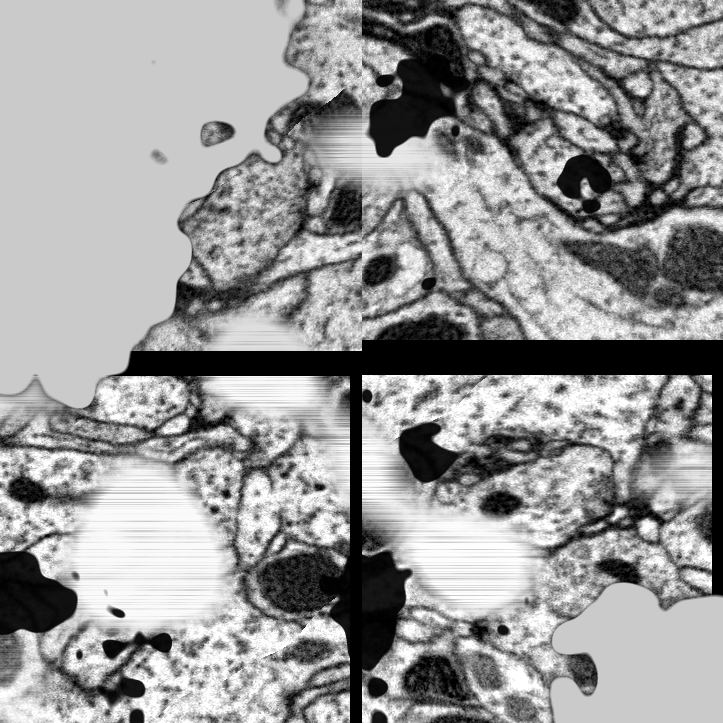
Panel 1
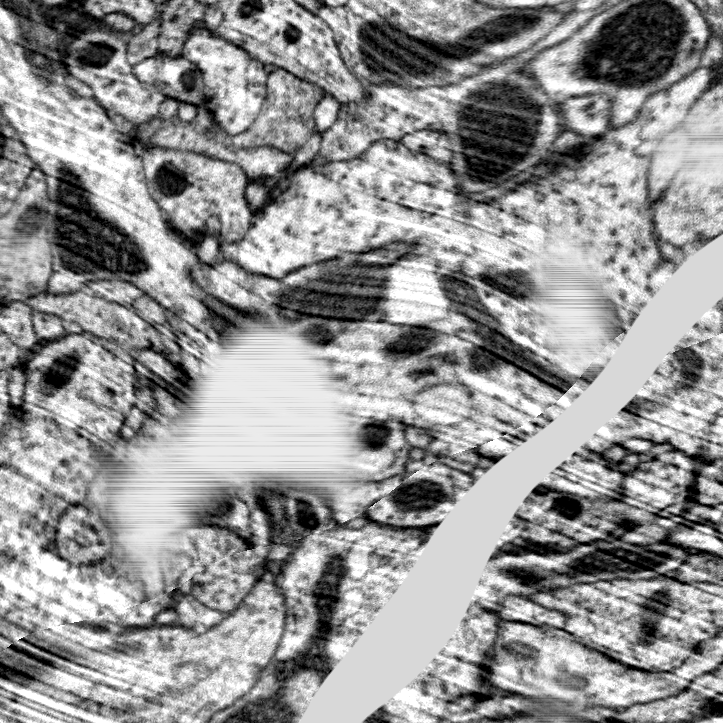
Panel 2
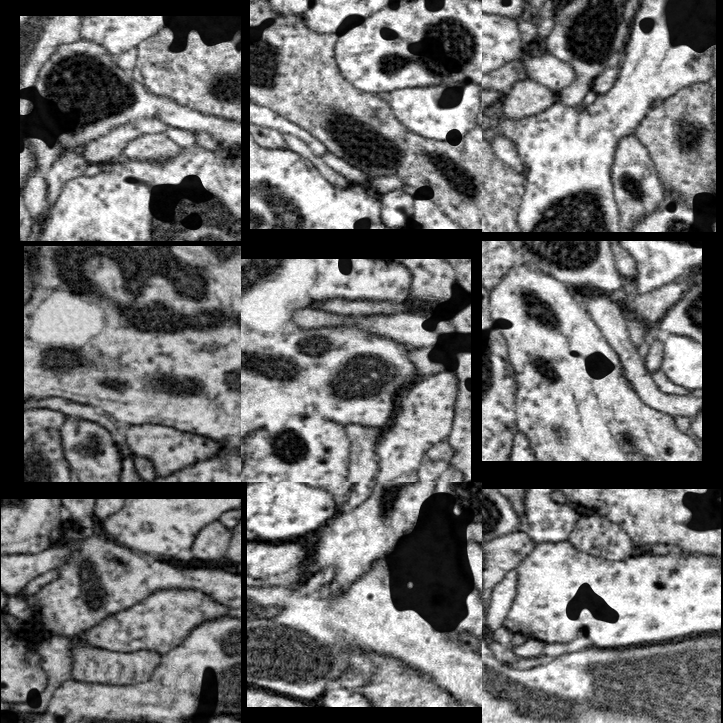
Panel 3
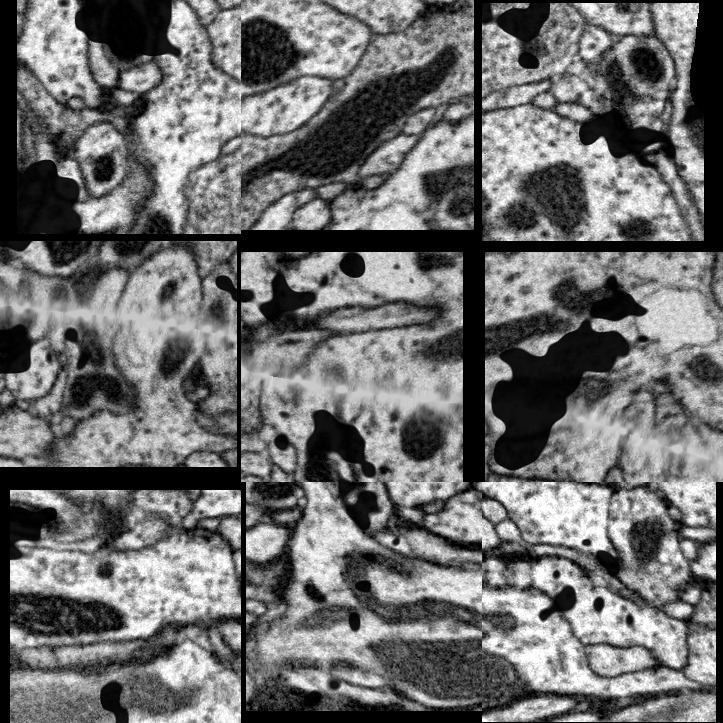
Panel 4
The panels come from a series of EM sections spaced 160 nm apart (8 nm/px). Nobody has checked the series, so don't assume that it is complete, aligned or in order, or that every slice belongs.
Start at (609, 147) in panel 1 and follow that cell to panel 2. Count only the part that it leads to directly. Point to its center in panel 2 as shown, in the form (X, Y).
(179, 79)

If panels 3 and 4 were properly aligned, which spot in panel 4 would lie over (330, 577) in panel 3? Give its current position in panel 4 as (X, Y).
(415, 584)

